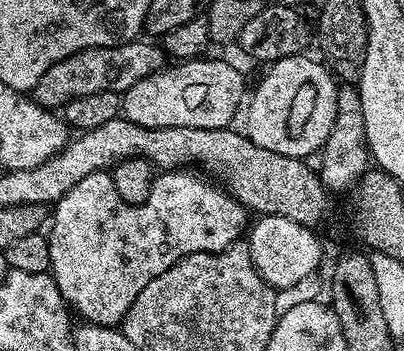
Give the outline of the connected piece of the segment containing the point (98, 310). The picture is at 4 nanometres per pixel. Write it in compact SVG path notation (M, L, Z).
M187 167L160 172L149 191L149 199L140 205L130 205L121 199L121 195L117 195L110 172L100 171L85 175L81 183L54 202L53 216L49 221L51 233L47 237L51 260L49 272L63 300L76 314L79 312L83 316L84 322L118 326L129 307L133 307L133 299L137 299L137 295L141 295L141 291L145 291L157 275L169 271L169 267L176 265L185 255L219 253L236 244L242 233L244 236L249 225L249 210L226 188L220 187L214 180L206 181L202 175L202 172Z

